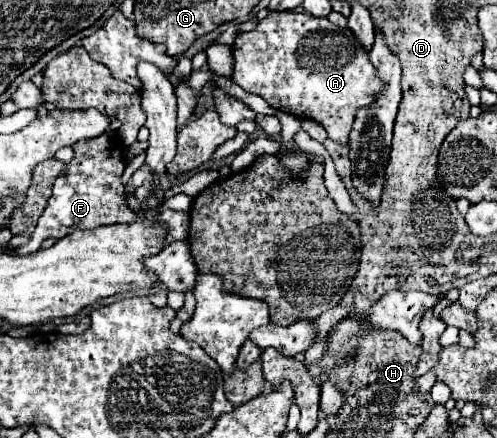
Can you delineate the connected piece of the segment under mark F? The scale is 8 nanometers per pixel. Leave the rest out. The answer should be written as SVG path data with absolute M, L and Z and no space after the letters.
M108 127L106 135L74 143L74 157L66 165L66 175L54 181L52 197L36 225L36 233L32 233L30 241L18 249L20 255L38 251L40 243L48 237L62 239L76 229L96 229L102 225L114 225L118 221L132 223L136 219L136 213L126 205L124 199L122 173L126 169L126 161L122 157L122 151L118 151L122 149L122 141L114 135L108 135L110 131L112 127Z

